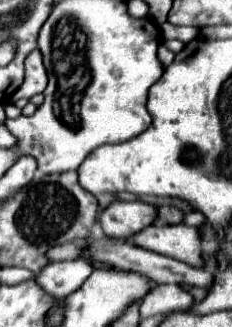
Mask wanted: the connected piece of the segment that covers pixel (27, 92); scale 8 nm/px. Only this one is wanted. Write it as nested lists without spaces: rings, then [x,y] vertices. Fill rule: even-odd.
[[[34,50],[26,56],[26,78],[22,86],[16,90],[16,98],[32,98],[36,94],[42,94],[46,88],[46,82],[48,82],[48,76],[42,64],[42,54],[40,50]]]

